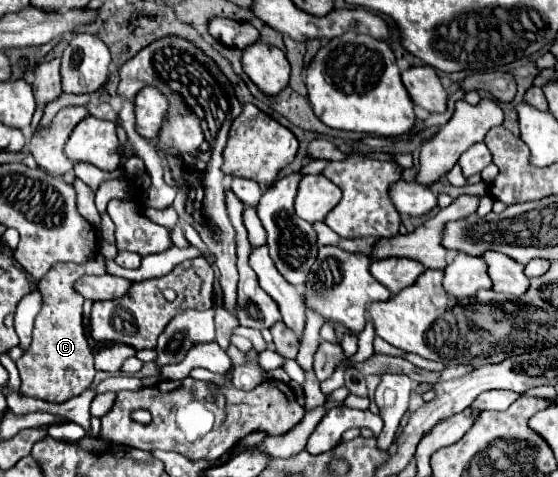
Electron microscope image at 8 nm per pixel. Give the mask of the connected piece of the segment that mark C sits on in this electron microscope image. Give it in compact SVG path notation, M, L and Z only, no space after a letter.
M98 253L98 259L92 257L80 265L56 263L42 277L42 281L38 283L38 289L44 297L44 305L34 323L32 349L28 349L28 353L24 353L16 361L20 379L22 379L20 393L36 399L62 403L70 397L80 395L92 385L96 369L92 361L92 349L86 341L84 325L82 325L84 297L74 289L74 283L82 275L104 275L104 273L106 273L106 257Z

